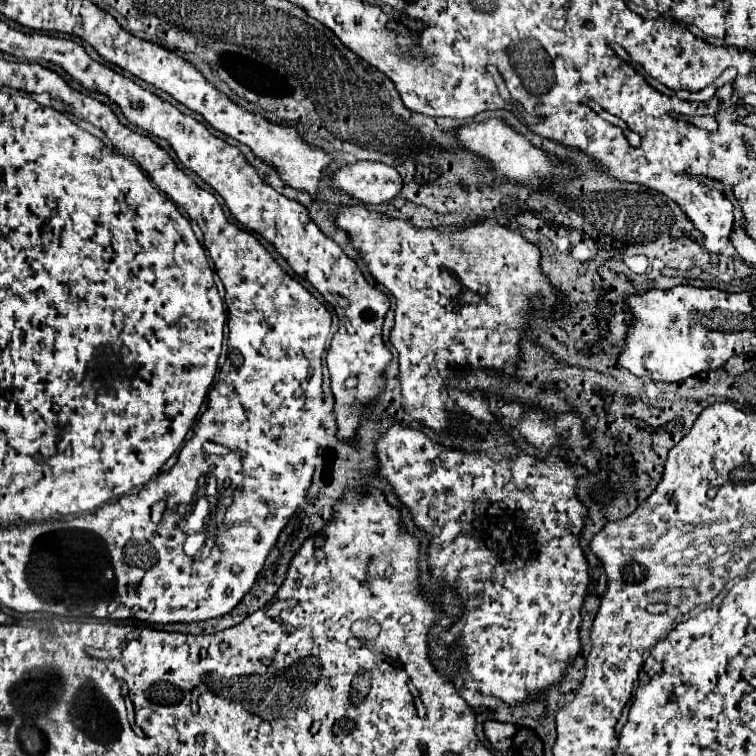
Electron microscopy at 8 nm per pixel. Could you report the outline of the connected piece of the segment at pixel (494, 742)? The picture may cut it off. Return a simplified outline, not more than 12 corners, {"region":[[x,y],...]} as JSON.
{"region":[[485,722],[483,730],[495,750],[511,746],[515,724]]}

